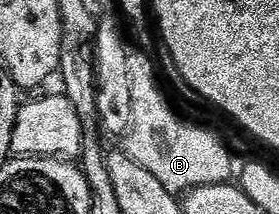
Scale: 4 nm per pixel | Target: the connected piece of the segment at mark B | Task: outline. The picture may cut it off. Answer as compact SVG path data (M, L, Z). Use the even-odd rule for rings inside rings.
M130 53L127 68L131 68L133 81L133 125L127 135L129 157L147 168L147 172L151 172L151 176L155 176L155 180L159 180L163 188L175 195L194 190L196 186L219 186L228 183L232 179L229 177L232 174L234 177L235 174L233 158L229 155L228 148L211 131L177 118L178 111L173 111L165 103L166 95L155 81L154 67L144 54Z

